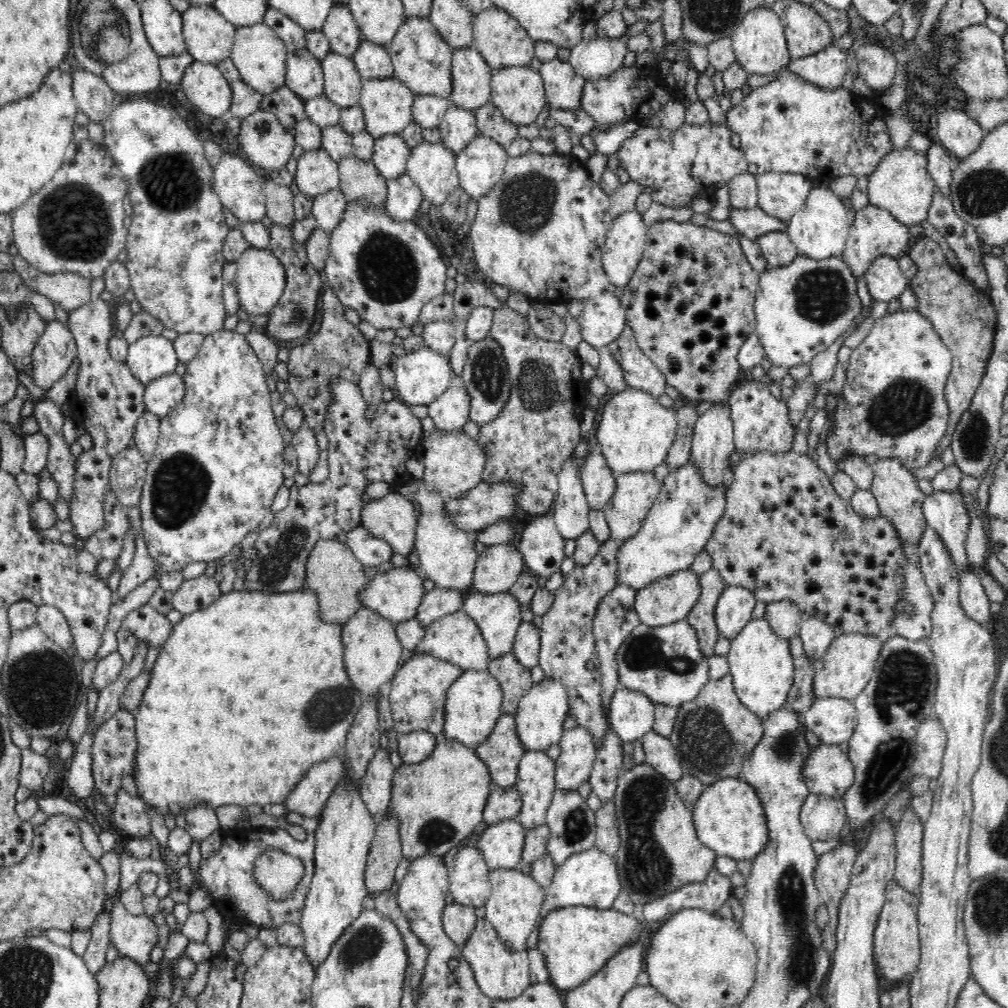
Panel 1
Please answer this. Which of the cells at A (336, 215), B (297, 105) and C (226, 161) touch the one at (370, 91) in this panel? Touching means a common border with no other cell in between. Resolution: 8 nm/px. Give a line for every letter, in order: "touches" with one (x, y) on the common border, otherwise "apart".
A: apart
B: apart
C: apart

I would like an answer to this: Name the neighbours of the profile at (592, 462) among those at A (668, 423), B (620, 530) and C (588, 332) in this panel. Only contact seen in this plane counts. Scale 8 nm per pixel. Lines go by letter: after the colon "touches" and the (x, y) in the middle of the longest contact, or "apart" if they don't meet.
A: touches (607, 463)
B: touches (613, 492)
C: apart

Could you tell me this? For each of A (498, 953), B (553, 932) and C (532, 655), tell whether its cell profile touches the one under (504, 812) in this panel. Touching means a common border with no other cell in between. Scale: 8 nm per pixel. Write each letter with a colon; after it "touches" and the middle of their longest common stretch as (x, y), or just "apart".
A: apart
B: apart
C: apart

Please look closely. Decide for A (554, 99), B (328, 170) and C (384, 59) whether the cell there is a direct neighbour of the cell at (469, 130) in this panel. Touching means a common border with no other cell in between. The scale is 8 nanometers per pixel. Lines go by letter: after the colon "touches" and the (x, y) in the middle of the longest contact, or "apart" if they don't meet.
A: apart
B: apart
C: apart

